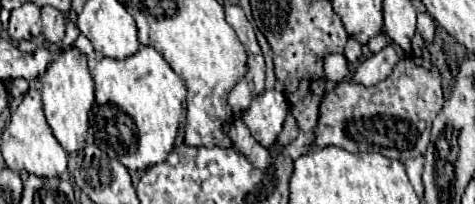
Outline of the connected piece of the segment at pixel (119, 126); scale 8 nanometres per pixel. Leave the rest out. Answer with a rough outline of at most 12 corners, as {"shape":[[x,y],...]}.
{"shape":[[153,46],[103,58],[93,136],[143,172],[184,143],[186,88]]}

